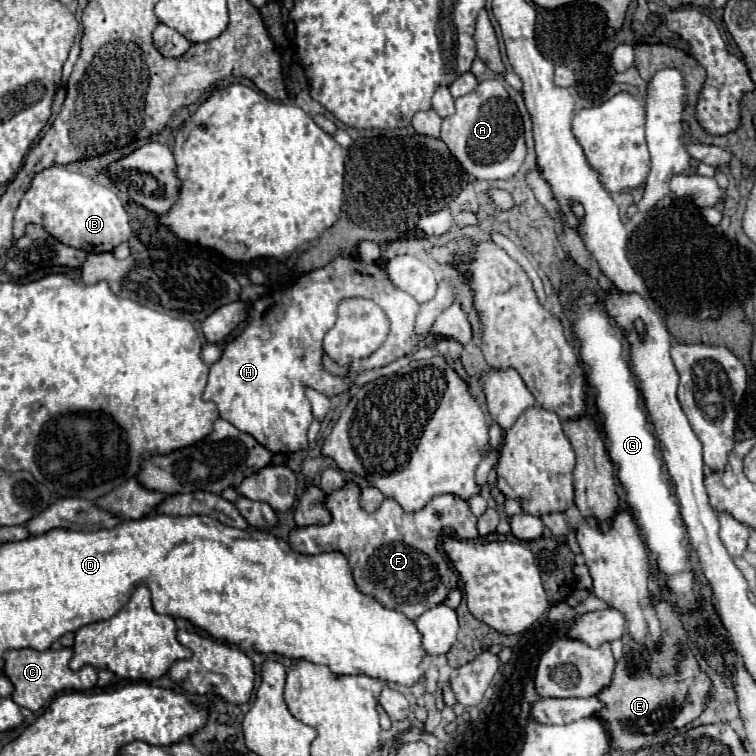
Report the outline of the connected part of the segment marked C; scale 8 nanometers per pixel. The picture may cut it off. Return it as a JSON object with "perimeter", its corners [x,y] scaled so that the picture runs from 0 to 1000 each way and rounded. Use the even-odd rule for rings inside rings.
{"perimeter":[[[81,857],[81,860],[12,860],[7,862],[7,894],[20,907],[17,913],[17,929],[28,937],[38,937],[44,942],[54,939],[75,915],[112,915],[120,913],[128,902],[128,889],[123,881],[110,881],[107,886],[94,886],[89,876],[94,873],[97,860]]]}

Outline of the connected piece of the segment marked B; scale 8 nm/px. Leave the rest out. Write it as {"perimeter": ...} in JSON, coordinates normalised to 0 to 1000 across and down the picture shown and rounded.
{"perimeter":[[[177,185],[163,196],[146,198],[131,206],[118,208],[118,212],[107,212],[107,214],[89,218],[74,217],[73,220],[67,220],[67,222],[54,225],[52,230],[46,230],[46,235],[44,235],[44,241],[41,241],[41,249],[33,254],[33,259],[30,259],[22,280],[20,280],[17,323],[15,323],[15,328],[20,325],[20,320],[22,320],[28,312],[33,312],[33,302],[36,302],[38,296],[54,296],[70,315],[81,317],[81,320],[89,323],[89,325],[110,328],[110,331],[115,331],[115,333],[118,333],[118,325],[120,325],[120,333],[147,333],[155,323],[171,317],[173,310],[176,310],[176,304],[173,304],[173,299],[171,299],[171,283],[165,280],[163,265],[157,262],[153,246],[139,230],[139,224],[147,216],[173,204],[193,188],[194,185]]]}

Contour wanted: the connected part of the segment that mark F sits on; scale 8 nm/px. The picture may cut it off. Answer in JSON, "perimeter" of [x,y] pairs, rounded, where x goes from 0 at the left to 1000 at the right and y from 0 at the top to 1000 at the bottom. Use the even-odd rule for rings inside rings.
{"perimeter":[[[459,638],[454,646],[433,653],[430,672],[438,680],[438,690],[433,696],[406,696],[385,704],[385,722],[398,733],[419,733],[448,728],[459,735],[462,749],[467,754],[470,772],[478,783],[496,788],[504,799],[583,799],[594,780],[604,775],[607,762],[597,751],[591,735],[581,730],[581,717],[586,706],[599,706],[610,714],[628,714],[631,706],[631,685],[626,683],[620,667],[599,653],[575,656],[562,672],[552,677],[536,677],[522,661],[509,659],[496,677],[483,677],[478,672],[478,643],[470,638]]]}

